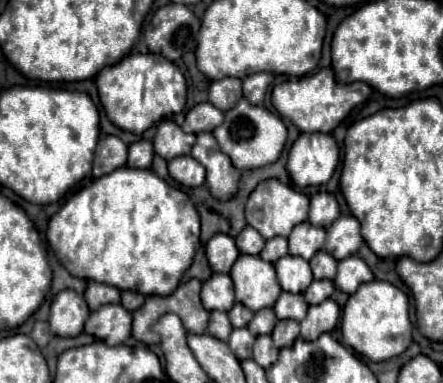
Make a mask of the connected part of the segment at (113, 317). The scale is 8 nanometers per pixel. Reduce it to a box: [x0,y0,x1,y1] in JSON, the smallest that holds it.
[84,305,132,345]

